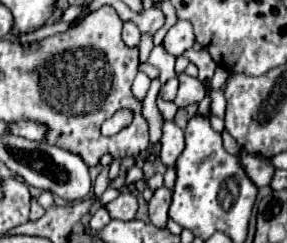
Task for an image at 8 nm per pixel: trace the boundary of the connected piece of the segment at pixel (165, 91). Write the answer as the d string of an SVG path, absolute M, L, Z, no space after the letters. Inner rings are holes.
M177 77L168 80L161 87L162 97L166 101L174 101L175 95L177 94L179 81Z

